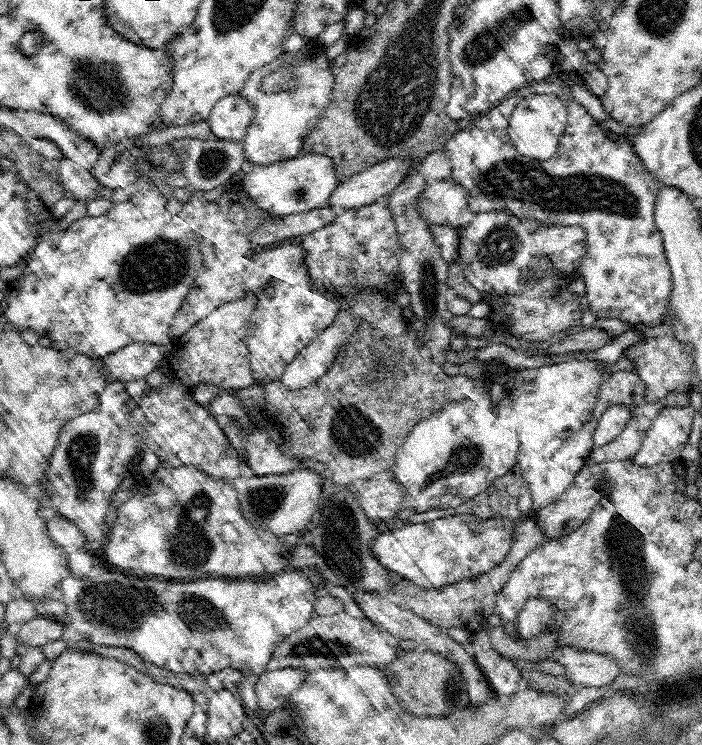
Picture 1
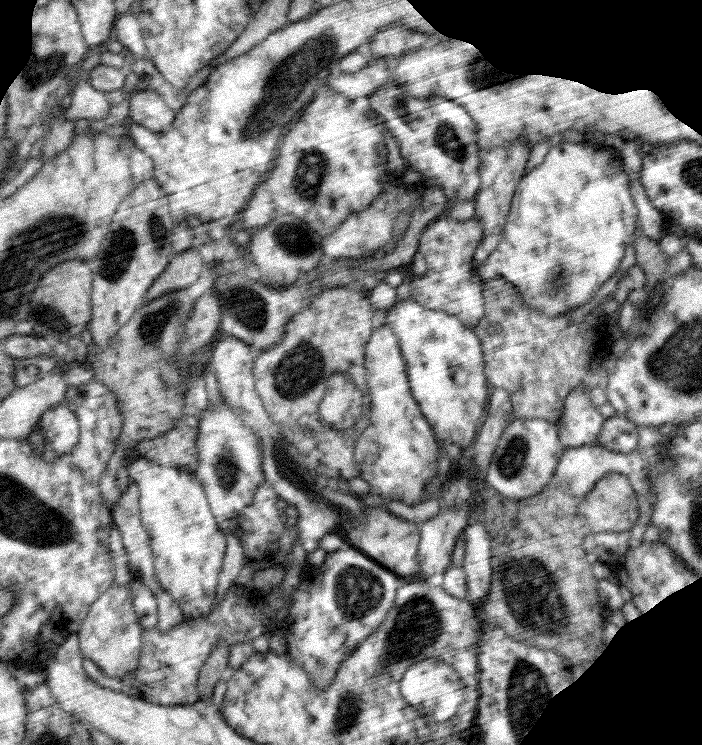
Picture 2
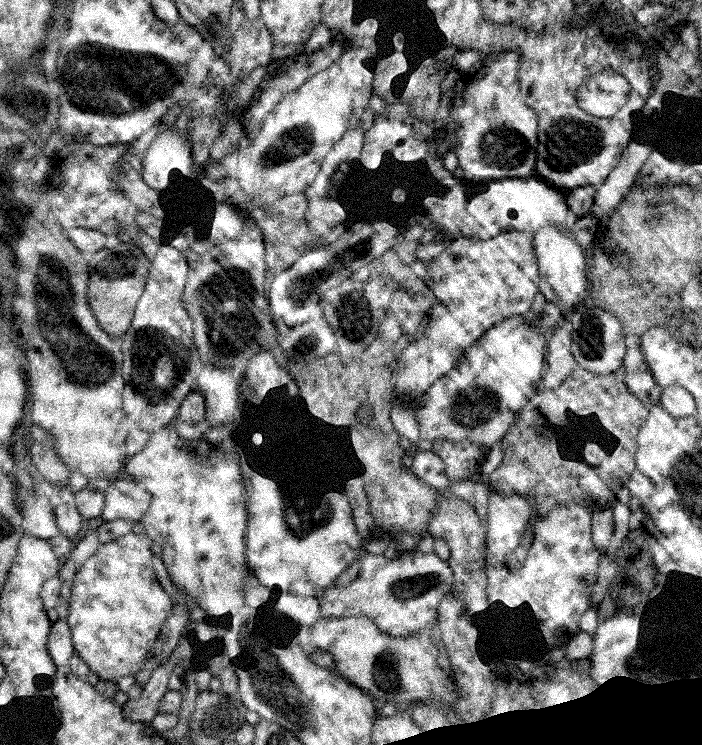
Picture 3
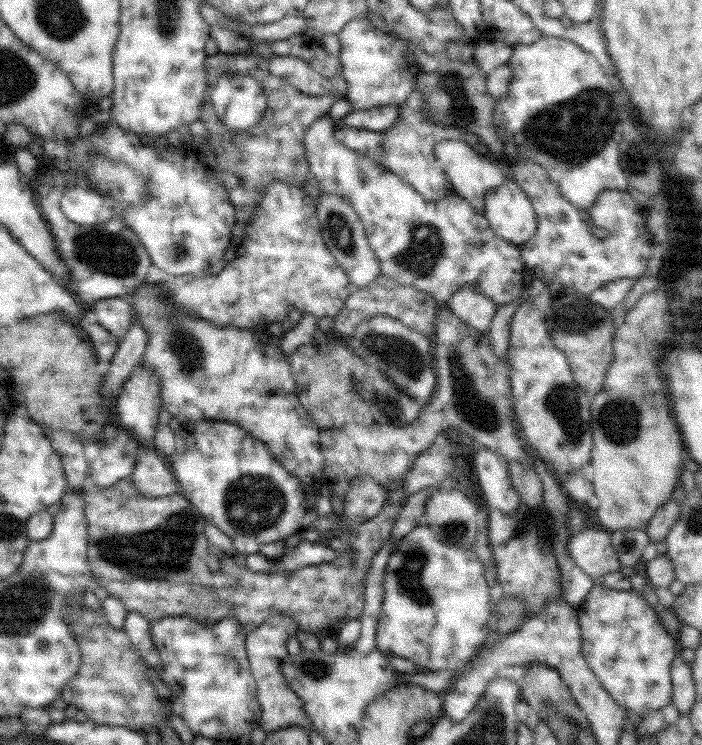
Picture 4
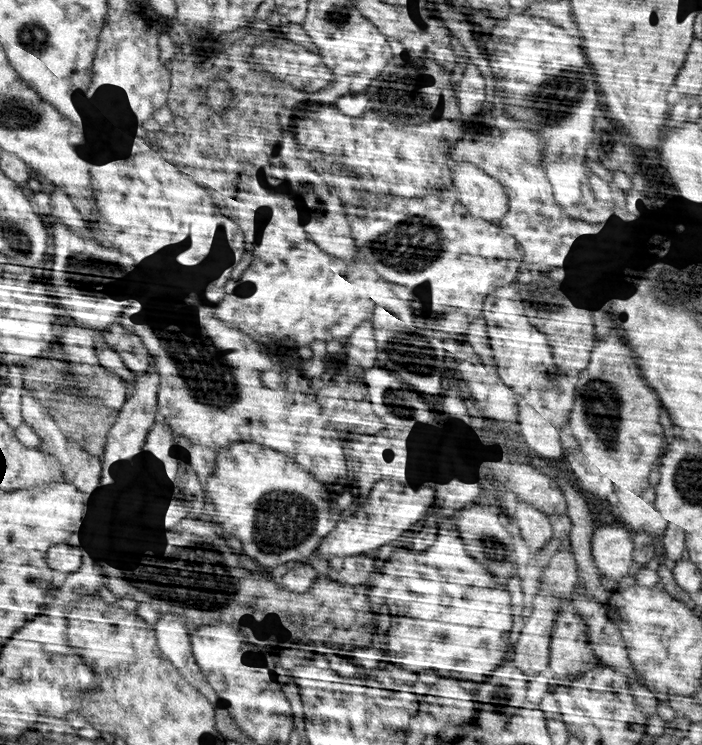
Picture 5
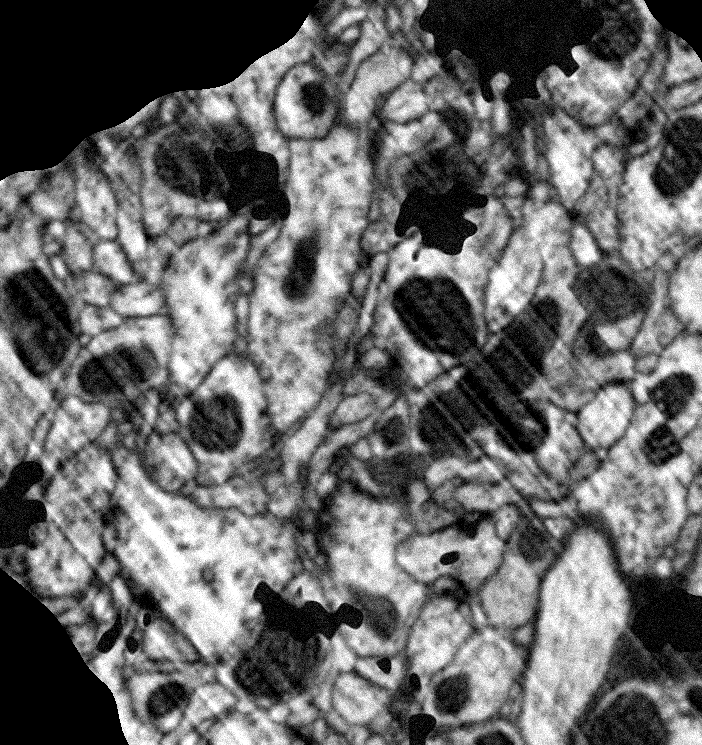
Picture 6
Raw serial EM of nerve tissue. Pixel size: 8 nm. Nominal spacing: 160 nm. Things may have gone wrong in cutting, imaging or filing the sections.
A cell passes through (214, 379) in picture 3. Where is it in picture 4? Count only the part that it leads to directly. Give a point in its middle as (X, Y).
(492, 470)

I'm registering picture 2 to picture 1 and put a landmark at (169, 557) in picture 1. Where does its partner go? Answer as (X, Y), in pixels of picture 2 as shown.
(302, 139)

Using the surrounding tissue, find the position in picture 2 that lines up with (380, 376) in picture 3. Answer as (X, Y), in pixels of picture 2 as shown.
(345, 335)

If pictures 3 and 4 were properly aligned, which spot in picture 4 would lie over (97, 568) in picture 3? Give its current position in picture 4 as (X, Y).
(645, 616)

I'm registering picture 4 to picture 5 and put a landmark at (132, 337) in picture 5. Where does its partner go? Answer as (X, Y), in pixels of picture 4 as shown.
(112, 311)

